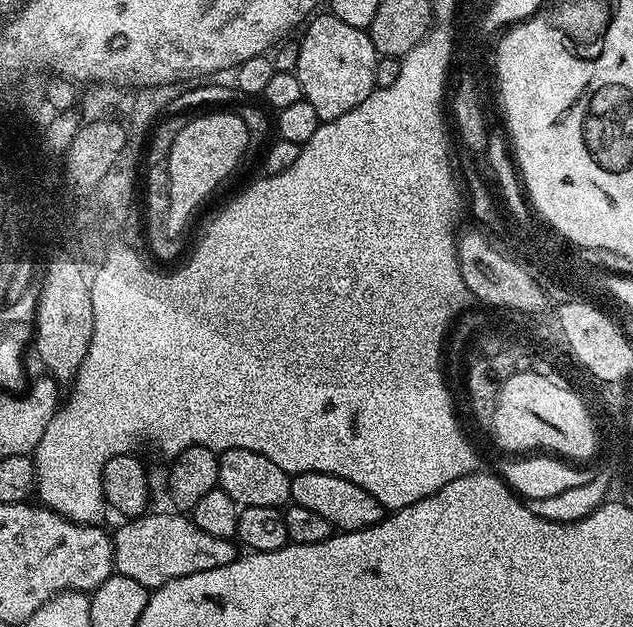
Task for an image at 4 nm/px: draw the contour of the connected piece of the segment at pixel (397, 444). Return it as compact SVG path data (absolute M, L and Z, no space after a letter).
M442 21L431 27L430 32L422 38L422 42L413 47L413 55L401 56L400 77L396 77L393 85L377 88L371 95L364 97L364 101L360 101L360 105L356 105L356 109L348 109L348 113L344 113L344 117L336 117L327 123L319 122L316 133L312 133L312 137L308 137L308 141L299 146L296 161L292 161L292 165L288 165L288 169L284 169L284 173L276 173L275 175L263 174L261 176L262 179L256 180L251 187L244 188L207 225L206 232L203 233L202 240L199 241L198 248L194 251L194 256L187 261L186 267L172 272L171 275L161 275L160 272L153 271L144 260L138 259L137 253L129 245L112 249L109 262L104 263L105 268L98 275L97 282L90 286L94 328L91 331L92 339L88 345L84 361L80 365L80 369L74 374L72 380L74 392L67 399L65 396L64 405L59 406L58 410L54 412L48 429L44 429L44 437L40 437L38 448L32 452L36 499L41 506L49 507L57 515L62 515L74 523L84 523L87 525L101 524L103 522L101 520L102 511L104 512L104 500L102 498L102 470L104 465L108 461L112 461L112 457L131 454L135 450L134 443L151 443L152 446L159 447L167 457L179 455L181 451L189 447L207 447L207 449L215 453L236 449L237 447L240 449L252 449L252 453L264 453L264 457L268 457L268 461L273 461L274 464L280 465L280 469L287 471L291 477L300 473L308 473L309 471L319 471L320 473L328 473L336 477L344 477L344 481L352 481L352 485L360 485L360 489L364 489L364 493L372 493L372 497L376 497L376 501L380 501L382 508L390 513L404 509L424 497L434 495L440 489L444 489L444 485L448 485L448 481L456 481L460 477L471 474L478 467L474 461L474 456L470 452L470 447L463 442L461 435L457 434L457 427L446 427L448 411L444 411L440 407L440 403L436 407L436 391L440 389L437 365L438 342L439 336L442 335L444 321L440 321L440 313L436 313L432 309L432 305L426 303L426 295L463 295L467 291L464 285L464 277L460 273L460 265L458 264L458 245L456 242L456 230L454 231L454 226L458 223L457 187L459 186L446 173L446 145L443 142L442 123L439 123L438 111L439 91L442 89L442 71L446 66L447 55L449 54L450 38L448 38L447 26Z

